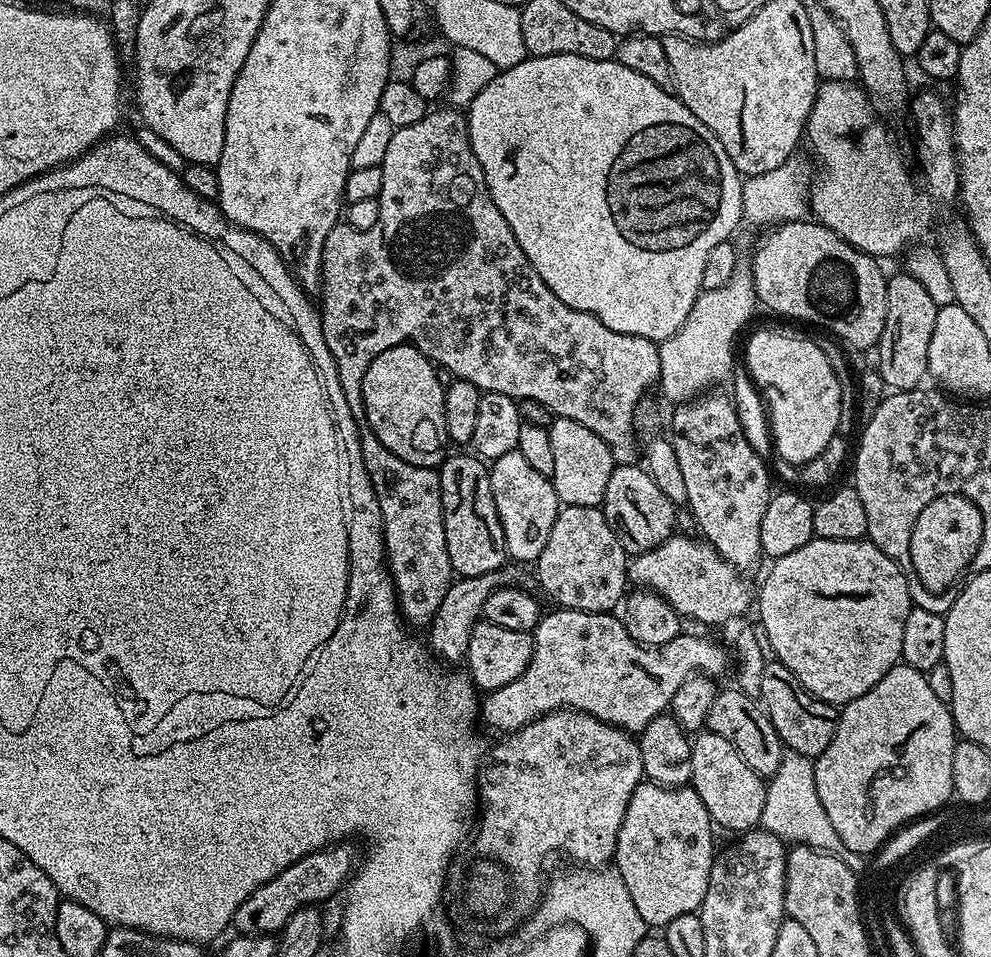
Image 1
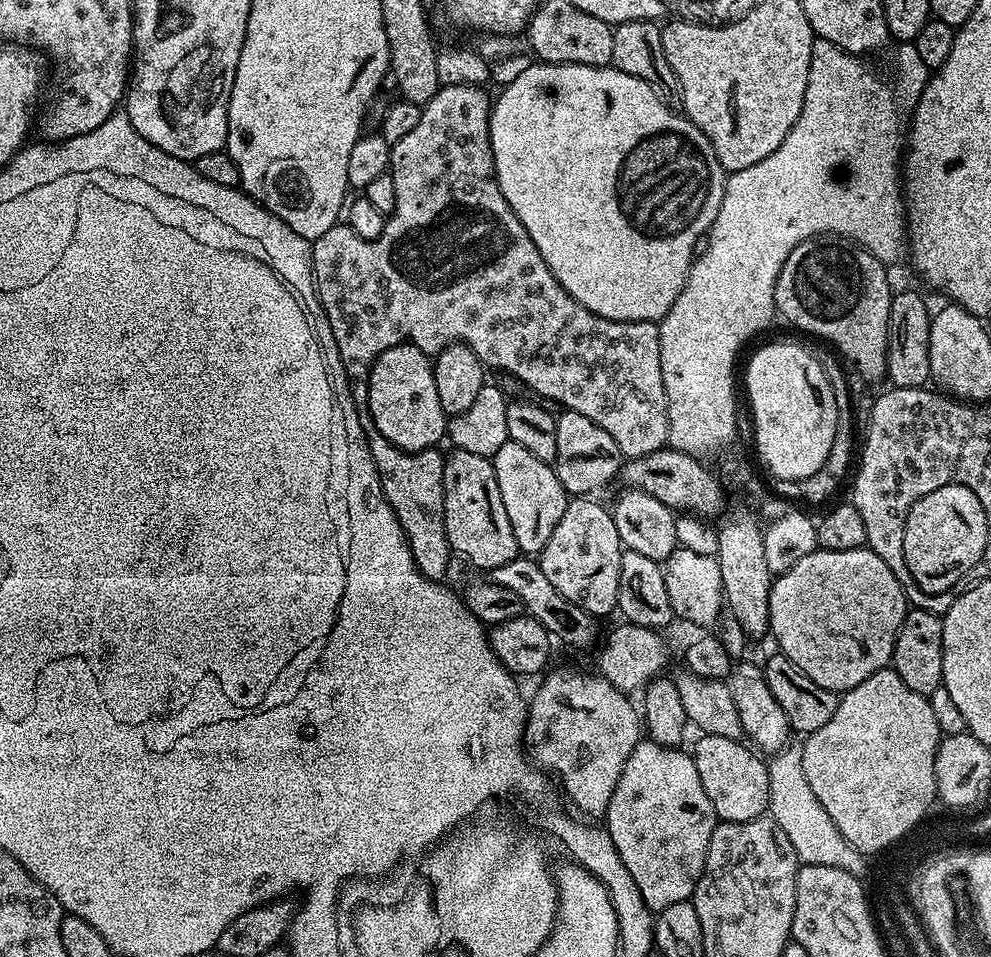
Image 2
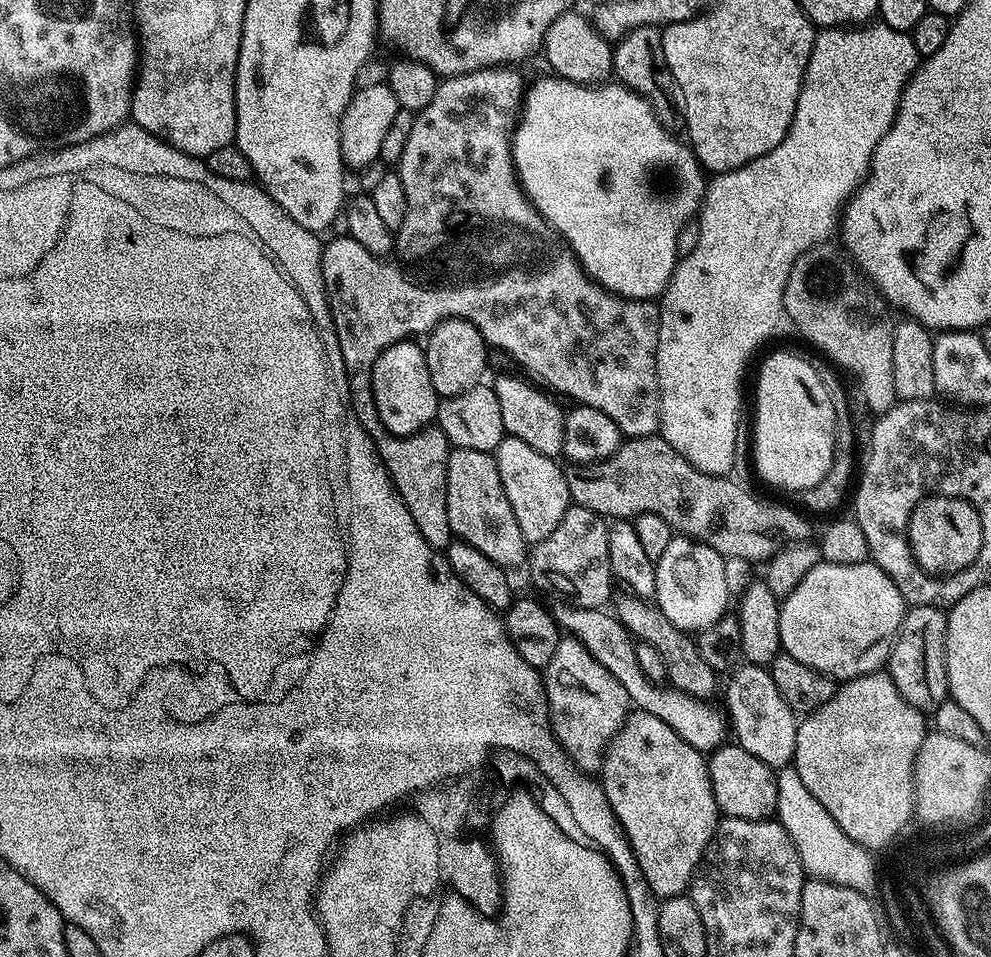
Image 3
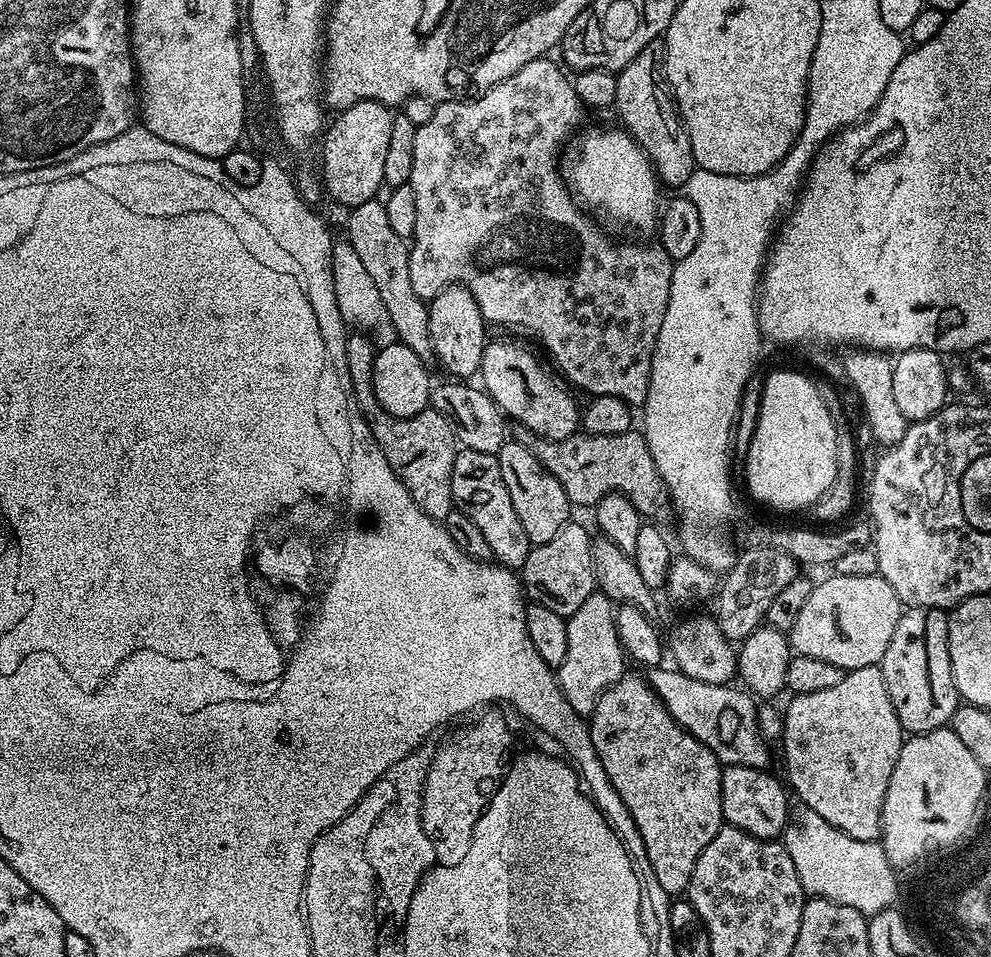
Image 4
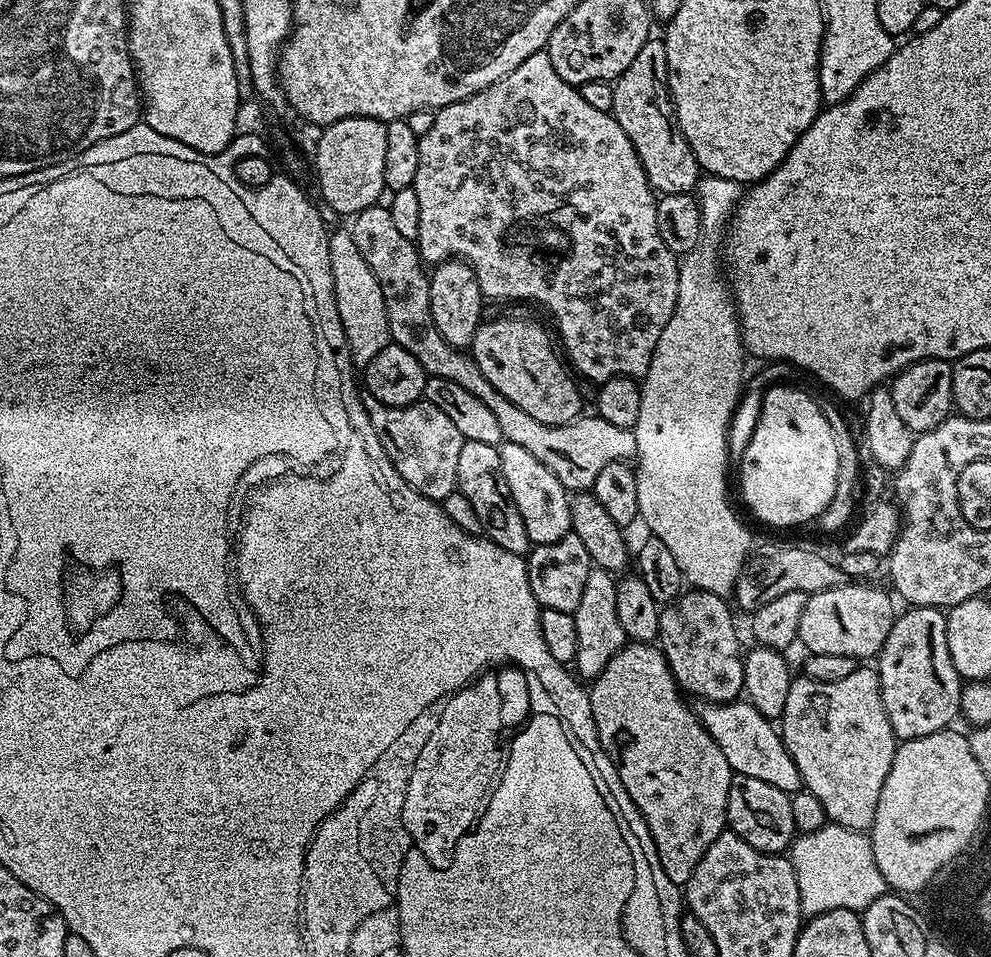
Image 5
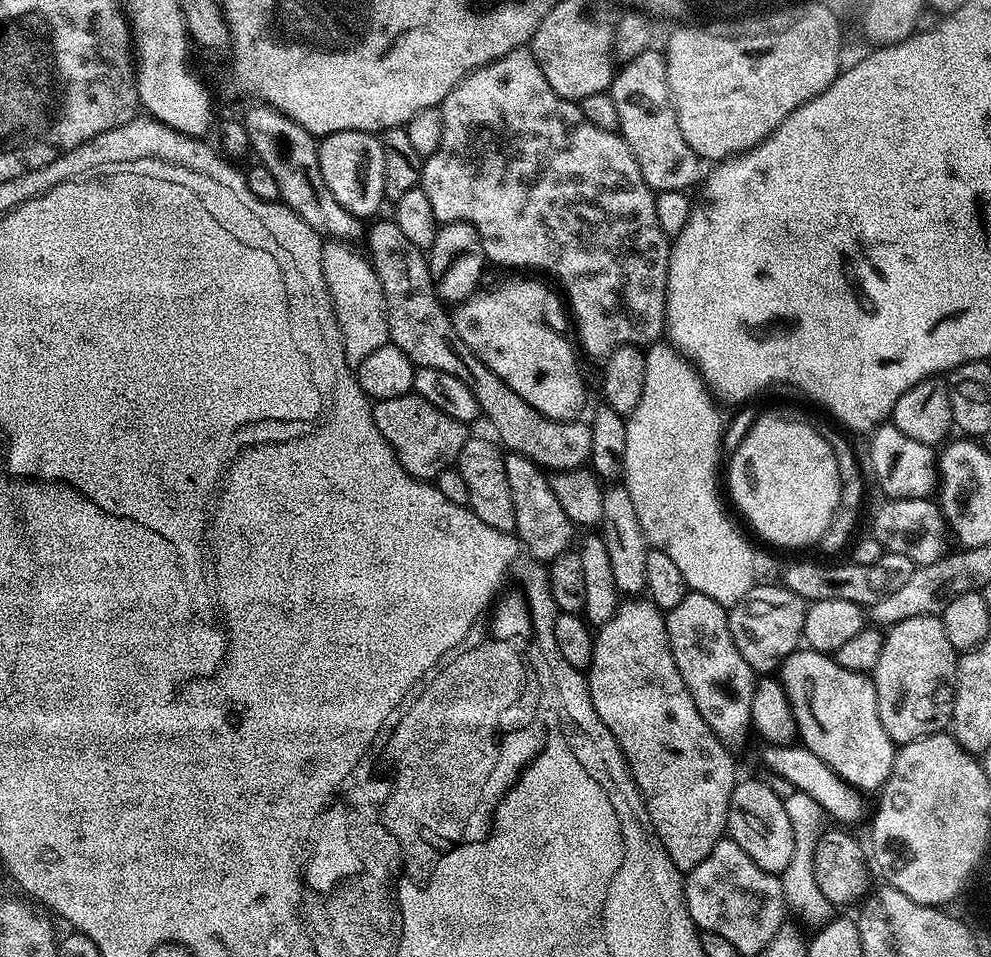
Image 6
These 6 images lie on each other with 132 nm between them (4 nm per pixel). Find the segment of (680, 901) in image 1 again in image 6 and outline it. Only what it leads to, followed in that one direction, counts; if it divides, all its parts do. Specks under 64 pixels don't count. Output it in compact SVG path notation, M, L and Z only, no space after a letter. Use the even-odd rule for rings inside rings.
M636 598L621 603L610 618L610 622L599 625L598 631L595 633L592 642L592 663L588 665L586 675L590 698L594 702L596 720L603 728L610 730L610 734L614 734L624 759L628 761L628 768L632 771L632 779L636 781L636 786L639 788L641 796L644 797L644 809L648 812L649 822L662 846L665 847L668 855L667 860L674 862L674 866L682 874L687 874L694 866L698 866L698 862L702 862L702 858L706 858L706 854L710 854L710 850L714 850L716 843L725 835L728 827L730 794L736 785L738 773L736 773L736 764L732 761L731 754L728 753L731 752L729 745L718 739L710 730L710 726L706 726L702 714L698 714L698 706L694 706L694 698L690 698L690 690L686 690L686 682L682 682L682 674L678 674L678 666L674 666L674 654L670 654L670 642L666 634L664 617L665 613L647 598Z

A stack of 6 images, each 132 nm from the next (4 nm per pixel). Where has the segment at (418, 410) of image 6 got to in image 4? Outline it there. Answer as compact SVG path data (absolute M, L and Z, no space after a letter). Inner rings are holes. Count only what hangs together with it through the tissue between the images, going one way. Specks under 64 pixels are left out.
M349 335L346 339L346 366L350 370L352 392L360 413L372 428L374 438L386 454L386 462L394 474L408 487L410 498L431 520L442 522L454 511L452 502L452 471L458 451L458 441L450 422L442 414L425 410L410 418L392 416L378 402L372 385L372 363L377 354L373 341L367 335Z

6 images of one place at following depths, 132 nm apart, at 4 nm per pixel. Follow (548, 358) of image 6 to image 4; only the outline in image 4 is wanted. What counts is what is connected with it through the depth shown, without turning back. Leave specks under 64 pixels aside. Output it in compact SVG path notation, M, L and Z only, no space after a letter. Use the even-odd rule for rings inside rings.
M485 343L478 376L484 379L482 387L491 400L509 421L517 420L519 427L530 429L542 440L565 440L577 435L582 412L572 401L573 393L563 383L555 384L526 349L516 344Z

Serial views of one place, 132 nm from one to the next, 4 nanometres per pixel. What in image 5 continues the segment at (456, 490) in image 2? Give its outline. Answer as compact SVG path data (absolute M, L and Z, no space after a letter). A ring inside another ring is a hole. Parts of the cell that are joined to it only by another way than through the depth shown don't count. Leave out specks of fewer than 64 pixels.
M465 440L462 451L458 454L456 486L458 491L466 494L470 506L474 506L474 511L478 513L484 527L483 535L502 546L502 550L510 550L510 554L524 556L529 551L530 541L526 526L522 526L522 514L518 514L518 506L514 506L510 486L506 486L506 478L502 474L502 458L497 445Z

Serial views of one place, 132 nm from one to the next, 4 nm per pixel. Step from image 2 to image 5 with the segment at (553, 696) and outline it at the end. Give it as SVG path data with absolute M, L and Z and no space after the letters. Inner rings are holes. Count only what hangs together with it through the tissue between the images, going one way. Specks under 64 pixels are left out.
M593 567L592 573L586 578L586 586L582 586L582 602L578 602L574 613L578 626L578 652L574 672L581 681L595 680L598 674L602 674L602 670L606 670L606 662L610 662L610 658L614 658L614 654L618 654L618 650L626 643L616 609L617 583L617 577L613 573Z

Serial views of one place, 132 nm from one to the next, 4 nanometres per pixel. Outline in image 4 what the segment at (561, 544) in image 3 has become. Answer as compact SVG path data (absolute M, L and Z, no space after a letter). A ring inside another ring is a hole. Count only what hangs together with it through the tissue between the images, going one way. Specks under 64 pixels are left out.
M569 522L562 526L562 530L558 530L558 534L554 534L554 538L550 538L550 542L529 547L528 557L522 569L522 588L527 599L542 606L550 606L550 610L562 617L572 616L574 610L578 610L578 606L582 606L582 602L586 602L586 598L590 598L598 588L592 557L593 539L593 533L588 533L582 525Z

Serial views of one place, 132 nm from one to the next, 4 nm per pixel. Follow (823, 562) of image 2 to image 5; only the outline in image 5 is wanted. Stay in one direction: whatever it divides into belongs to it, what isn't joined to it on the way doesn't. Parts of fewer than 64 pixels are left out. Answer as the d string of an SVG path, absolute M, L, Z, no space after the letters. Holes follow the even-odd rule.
M845 582L837 588L811 593L802 610L799 643L804 643L809 653L875 657L890 634L894 611L893 597L870 585L868 582Z

